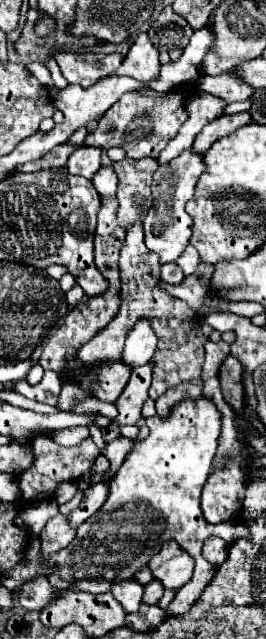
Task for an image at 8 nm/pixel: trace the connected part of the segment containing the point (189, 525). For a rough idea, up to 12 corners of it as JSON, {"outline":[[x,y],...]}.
{"outline":[[208,397],[146,419],[104,507],[50,555],[74,589],[132,579],[166,539],[194,557],[166,612],[214,575],[200,493],[222,413]]}

